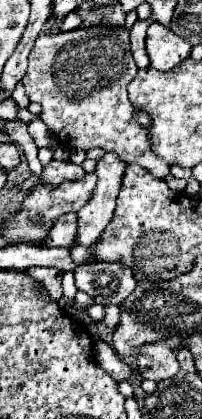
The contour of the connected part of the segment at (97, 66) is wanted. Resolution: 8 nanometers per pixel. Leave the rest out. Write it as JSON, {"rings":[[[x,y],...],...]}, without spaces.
{"rings":[[[80,27],[80,29],[74,29],[74,31],[62,31],[62,33],[56,33],[56,35],[40,35],[40,37],[36,39],[32,51],[30,51],[28,73],[26,73],[26,77],[22,79],[22,83],[24,83],[24,87],[26,87],[26,93],[28,93],[30,101],[36,101],[36,103],[42,105],[40,117],[42,117],[42,121],[56,133],[56,139],[58,139],[58,143],[60,143],[64,149],[84,149],[84,151],[88,151],[88,149],[94,149],[94,147],[102,147],[104,151],[116,153],[122,161],[126,161],[126,163],[138,163],[140,167],[148,169],[152,175],[164,179],[166,175],[170,175],[170,165],[164,163],[164,159],[160,159],[160,157],[152,151],[150,133],[148,133],[146,127],[142,127],[140,123],[136,123],[134,115],[136,115],[138,109],[136,109],[136,107],[132,105],[132,101],[128,99],[126,87],[128,87],[128,83],[136,77],[136,71],[138,71],[138,67],[136,67],[136,63],[134,63],[134,59],[132,59],[130,39],[128,39],[128,31],[126,31],[124,27]]]}

